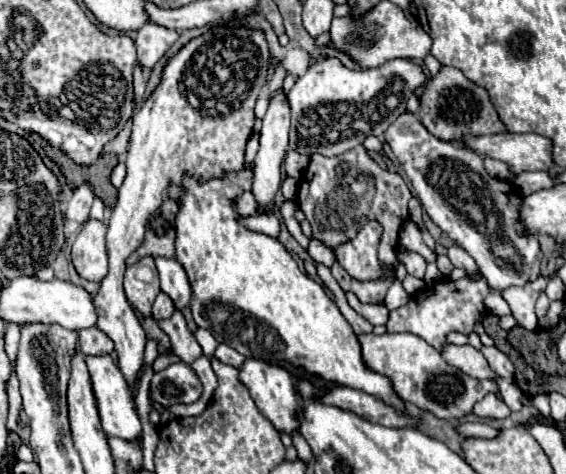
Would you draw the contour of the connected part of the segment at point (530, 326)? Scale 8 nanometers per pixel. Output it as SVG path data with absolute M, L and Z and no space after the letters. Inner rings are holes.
M538 278L534 282L530 282L528 286L522 288L506 288L502 290L502 298L510 304L512 316L516 320L518 326L526 328L526 330L536 330L536 314L534 314L534 304L540 296L540 292L544 292L546 288L546 278Z

